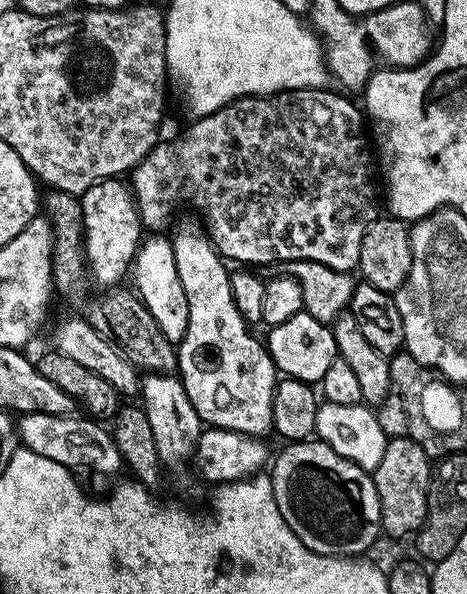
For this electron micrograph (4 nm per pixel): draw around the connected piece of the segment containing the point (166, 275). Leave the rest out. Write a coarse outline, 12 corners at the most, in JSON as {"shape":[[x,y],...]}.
{"shape":[[171,238],[141,242],[130,280],[174,345],[188,306]]}

